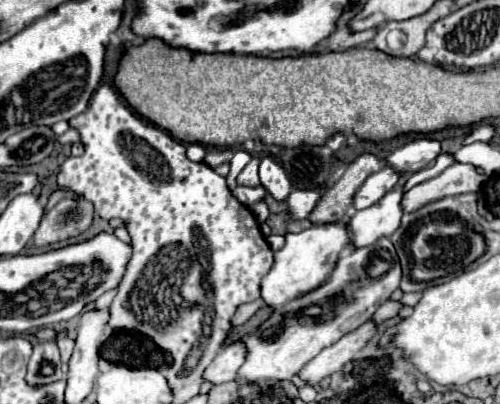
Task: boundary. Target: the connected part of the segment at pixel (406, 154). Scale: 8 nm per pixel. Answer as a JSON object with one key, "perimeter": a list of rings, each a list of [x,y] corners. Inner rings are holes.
{"perimeter":[[[418,137],[410,143],[406,143],[404,147],[392,151],[386,161],[398,169],[398,171],[406,171],[406,173],[416,173],[424,167],[428,167],[430,163],[434,163],[434,159],[440,155],[440,141],[438,139],[428,139],[428,137]]]}

